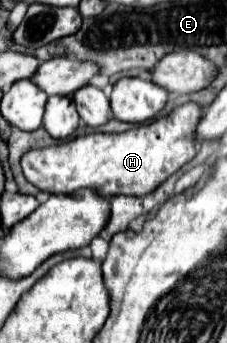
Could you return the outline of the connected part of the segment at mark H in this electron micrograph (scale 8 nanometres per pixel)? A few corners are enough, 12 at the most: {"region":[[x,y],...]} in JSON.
{"region":[[201,105],[21,159],[45,193],[147,195],[195,157]]}

